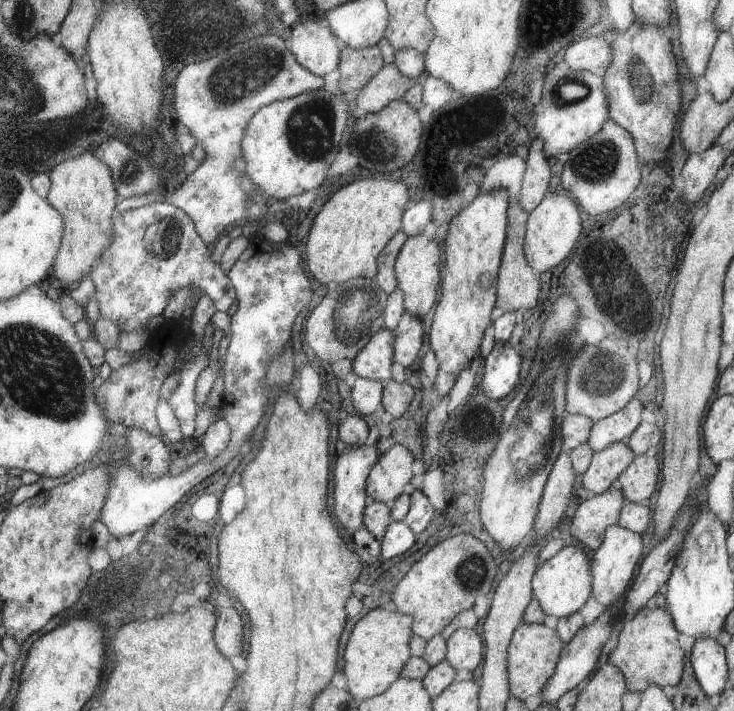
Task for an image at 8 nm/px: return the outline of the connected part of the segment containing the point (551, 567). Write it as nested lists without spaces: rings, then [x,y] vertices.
[[[573,546],[561,548],[555,556],[545,560],[533,574],[533,582],[531,582],[533,598],[539,604],[539,610],[543,612],[547,622],[553,624],[557,636],[561,638],[561,644],[567,644],[577,634],[577,630],[583,628],[581,616],[573,612],[579,612],[579,608],[587,604],[589,584],[593,584],[593,576],[589,576],[589,562],[585,554]]]

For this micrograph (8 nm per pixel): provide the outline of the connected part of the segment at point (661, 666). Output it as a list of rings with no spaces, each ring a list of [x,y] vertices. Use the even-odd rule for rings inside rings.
[[[663,604],[653,608],[641,608],[635,616],[625,618],[623,628],[619,630],[619,642],[609,654],[609,664],[621,668],[629,692],[641,692],[653,684],[669,690],[681,682],[685,652],[679,646],[679,634],[681,630],[677,628],[677,624],[673,624],[673,616],[669,616]]]

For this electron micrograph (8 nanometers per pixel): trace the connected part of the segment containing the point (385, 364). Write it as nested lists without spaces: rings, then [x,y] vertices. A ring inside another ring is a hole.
[[[383,328],[373,342],[353,360],[355,374],[365,380],[391,382],[391,366],[395,364],[395,332]]]

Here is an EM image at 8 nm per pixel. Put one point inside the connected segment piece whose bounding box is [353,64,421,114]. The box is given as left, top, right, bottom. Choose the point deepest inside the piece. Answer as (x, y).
(390, 85)

